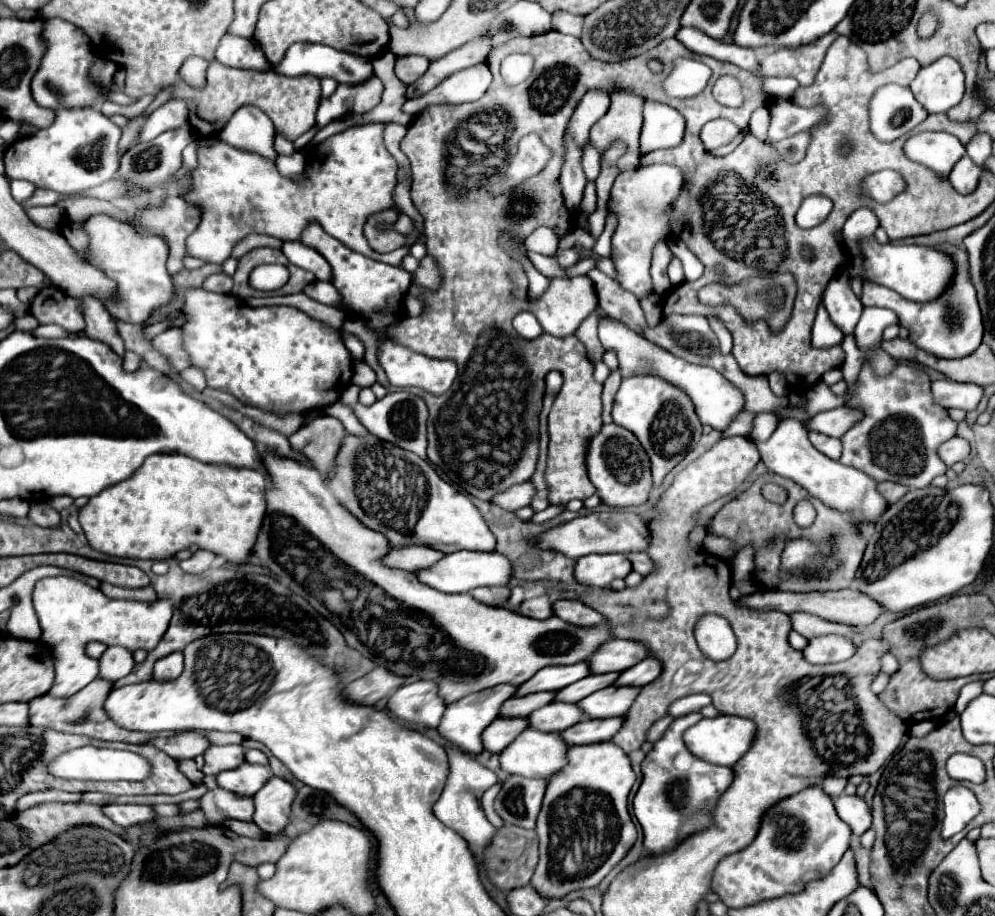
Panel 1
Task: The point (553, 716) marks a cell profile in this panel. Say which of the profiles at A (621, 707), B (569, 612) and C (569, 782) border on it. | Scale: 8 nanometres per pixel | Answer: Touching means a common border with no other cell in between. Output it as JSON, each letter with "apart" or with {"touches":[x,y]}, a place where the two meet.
{"A":{"touches":[580,709]},"B":"apart","C":"apart"}

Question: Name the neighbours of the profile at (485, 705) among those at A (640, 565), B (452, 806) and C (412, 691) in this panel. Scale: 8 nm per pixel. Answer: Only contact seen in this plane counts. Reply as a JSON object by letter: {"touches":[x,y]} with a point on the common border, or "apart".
{"A":"apart","B":{"touches":[461,749]},"C":{"touches":[441,715]}}

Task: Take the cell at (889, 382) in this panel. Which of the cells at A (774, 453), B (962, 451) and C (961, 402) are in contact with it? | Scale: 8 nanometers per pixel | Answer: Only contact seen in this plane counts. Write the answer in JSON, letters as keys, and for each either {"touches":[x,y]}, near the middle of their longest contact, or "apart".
{"A":{"touches":[874,372]},"B":{"touches":[938,450]},"C":{"touches":[934,400]}}

